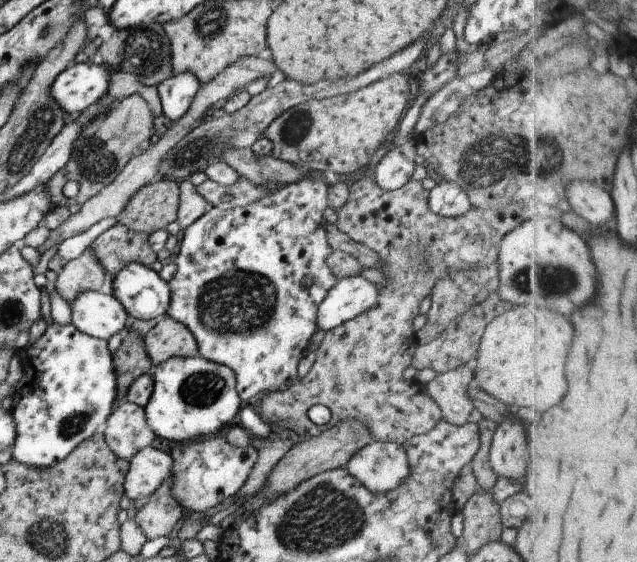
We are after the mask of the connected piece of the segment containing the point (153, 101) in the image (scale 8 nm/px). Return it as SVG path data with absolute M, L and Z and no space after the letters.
M110 71L110 84L108 84L107 94L112 100L122 100L125 96L139 94L148 103L154 117L162 116L162 105L158 89L149 86L142 81L137 74L121 73Z

